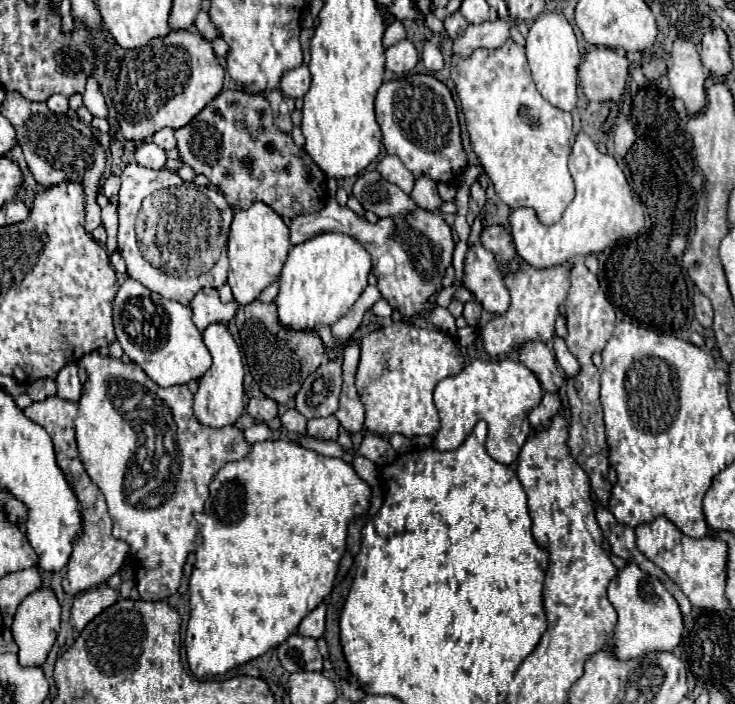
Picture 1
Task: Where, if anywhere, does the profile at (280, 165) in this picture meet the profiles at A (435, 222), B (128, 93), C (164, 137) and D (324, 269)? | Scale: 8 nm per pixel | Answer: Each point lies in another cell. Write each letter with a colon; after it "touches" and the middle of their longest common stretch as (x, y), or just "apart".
A: touches (310, 213)
B: touches (199, 111)
C: touches (175, 138)
D: apart

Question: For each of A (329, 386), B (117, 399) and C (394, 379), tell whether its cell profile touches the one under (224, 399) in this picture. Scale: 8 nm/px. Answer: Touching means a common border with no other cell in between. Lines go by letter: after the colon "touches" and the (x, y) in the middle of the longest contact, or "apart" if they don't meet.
A: apart
B: touches (202, 422)
C: apart

